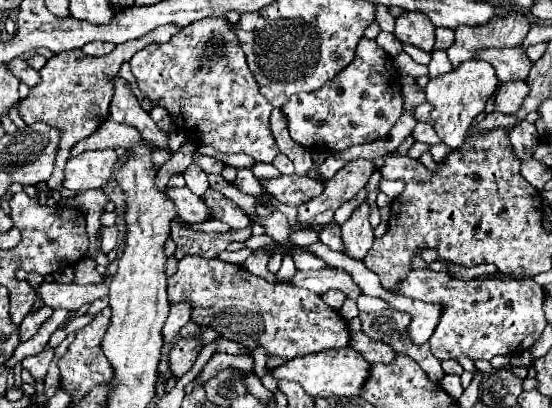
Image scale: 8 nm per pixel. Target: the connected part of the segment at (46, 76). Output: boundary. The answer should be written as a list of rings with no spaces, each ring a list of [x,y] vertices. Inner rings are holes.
[[[162,25],[156,31],[144,35],[142,39],[128,41],[122,45],[116,45],[116,49],[110,55],[104,57],[88,57],[82,49],[72,49],[58,53],[46,61],[46,65],[40,69],[40,83],[34,85],[26,99],[20,99],[18,113],[24,123],[32,125],[36,121],[48,123],[52,127],[60,127],[64,131],[64,139],[60,139],[60,155],[56,157],[56,167],[52,173],[52,179],[48,181],[48,187],[58,191],[62,197],[73,197],[76,191],[64,189],[64,167],[70,157],[70,149],[80,139],[92,135],[106,119],[108,119],[108,107],[112,99],[112,85],[108,83],[110,77],[118,75],[118,69],[124,61],[130,61],[130,57],[144,49],[150,43],[164,43],[172,35],[176,35],[182,27],[180,25]]]

